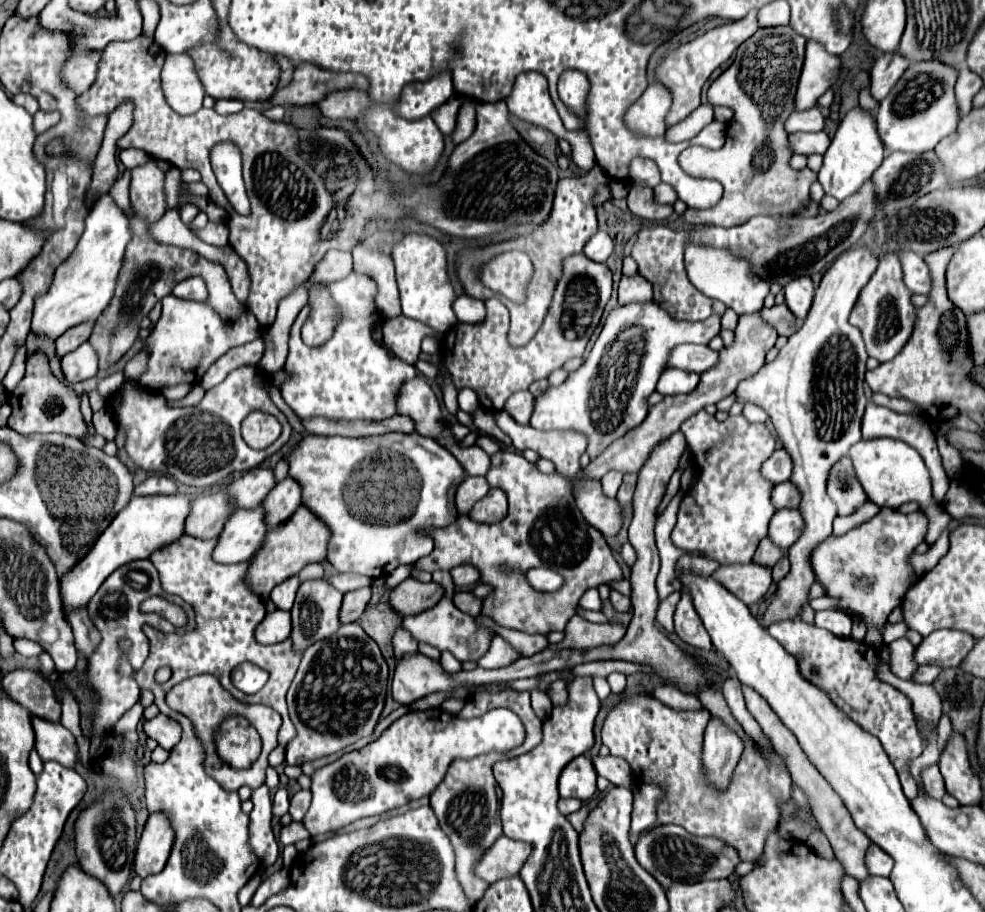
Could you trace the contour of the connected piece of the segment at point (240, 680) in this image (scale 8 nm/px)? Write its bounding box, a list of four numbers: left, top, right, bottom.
[231,662,269,694]

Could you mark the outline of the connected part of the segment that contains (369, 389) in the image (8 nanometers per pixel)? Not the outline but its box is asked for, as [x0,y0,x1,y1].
[281,270,417,420]

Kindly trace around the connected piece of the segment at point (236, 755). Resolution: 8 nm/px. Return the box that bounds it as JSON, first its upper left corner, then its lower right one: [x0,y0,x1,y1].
[215,718,259,768]

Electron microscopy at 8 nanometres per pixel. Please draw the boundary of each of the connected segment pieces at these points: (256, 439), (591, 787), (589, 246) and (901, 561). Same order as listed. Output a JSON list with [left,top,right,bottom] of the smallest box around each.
[[241,410,281,450],[559,756,597,800],[583,230,613,262],[811,508,927,646]]

